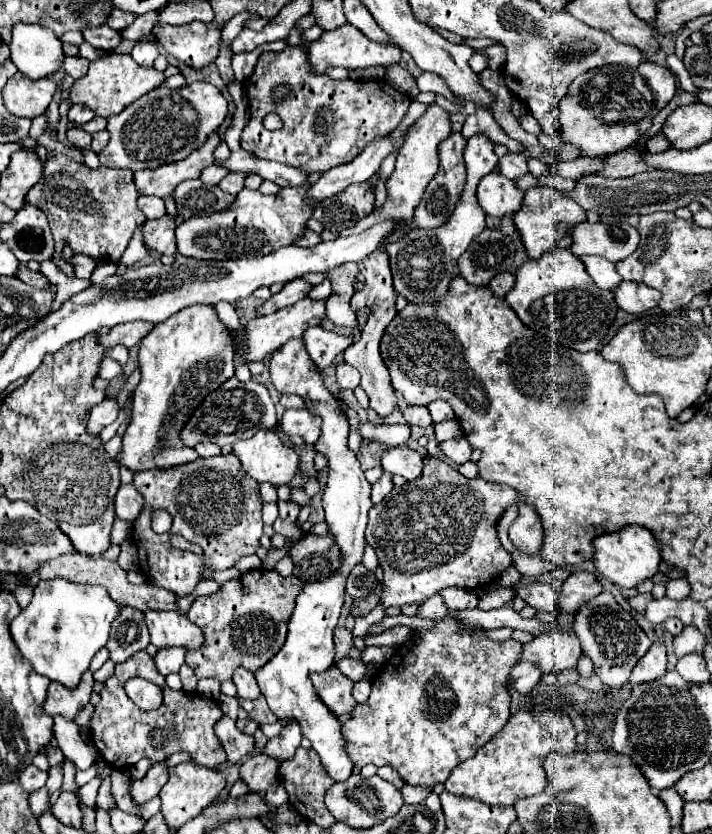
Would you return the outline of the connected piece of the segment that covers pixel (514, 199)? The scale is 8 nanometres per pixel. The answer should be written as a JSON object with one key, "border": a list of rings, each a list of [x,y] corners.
{"border":[[[492,172],[480,180],[476,188],[476,198],[478,206],[486,212],[486,216],[502,218],[520,210],[524,192],[520,192],[514,182],[502,176],[500,172]]]}

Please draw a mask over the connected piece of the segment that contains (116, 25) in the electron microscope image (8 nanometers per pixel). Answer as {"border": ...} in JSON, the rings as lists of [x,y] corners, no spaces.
{"border":[[[112,10],[110,12],[110,18],[108,18],[108,26],[110,28],[114,28],[114,30],[124,30],[126,26],[130,26],[132,22],[134,22],[134,18],[136,18],[136,14],[128,14],[126,10]]]}

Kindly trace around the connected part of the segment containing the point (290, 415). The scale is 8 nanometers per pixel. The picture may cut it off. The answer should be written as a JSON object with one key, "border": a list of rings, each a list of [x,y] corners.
{"border":[[[304,408],[302,410],[286,410],[280,420],[280,426],[288,436],[298,434],[306,440],[306,444],[314,444],[320,436],[322,418],[316,414],[310,414]]]}

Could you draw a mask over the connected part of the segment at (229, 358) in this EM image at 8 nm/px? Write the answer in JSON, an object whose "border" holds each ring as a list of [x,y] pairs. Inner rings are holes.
{"border":[[[186,306],[172,318],[154,326],[140,342],[142,380],[134,392],[132,422],[122,436],[120,462],[132,472],[172,468],[198,458],[196,450],[182,446],[178,434],[192,410],[218,386],[234,376],[234,354],[228,346],[228,328],[214,306]]]}

